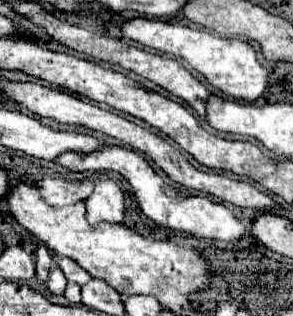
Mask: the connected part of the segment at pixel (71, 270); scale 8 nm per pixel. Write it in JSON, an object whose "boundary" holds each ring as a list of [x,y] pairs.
{"boundary":[[[59,258],[59,268],[63,270],[63,274],[65,274],[65,278],[67,278],[67,282],[75,282],[75,284],[79,284],[79,286],[83,286],[87,280],[91,280],[91,274],[87,274],[77,262],[73,262],[73,260],[69,260],[69,258]]]}

